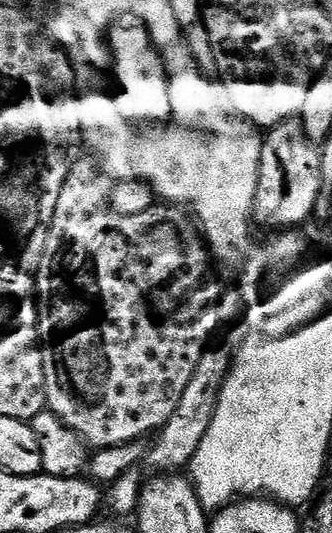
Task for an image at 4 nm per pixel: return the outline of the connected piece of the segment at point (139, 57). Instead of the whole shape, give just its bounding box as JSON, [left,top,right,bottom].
[108,19,172,122]

